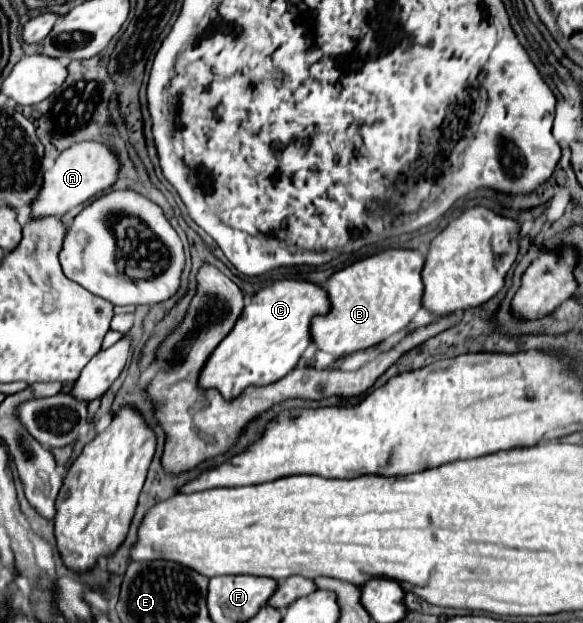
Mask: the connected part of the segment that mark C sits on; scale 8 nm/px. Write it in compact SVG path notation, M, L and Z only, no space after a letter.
M282 279L260 289L248 307L244 307L234 329L216 347L200 373L204 389L216 387L224 399L238 397L250 385L270 385L288 375L306 347L312 343L310 321L330 311L330 299L324 287L312 281Z

